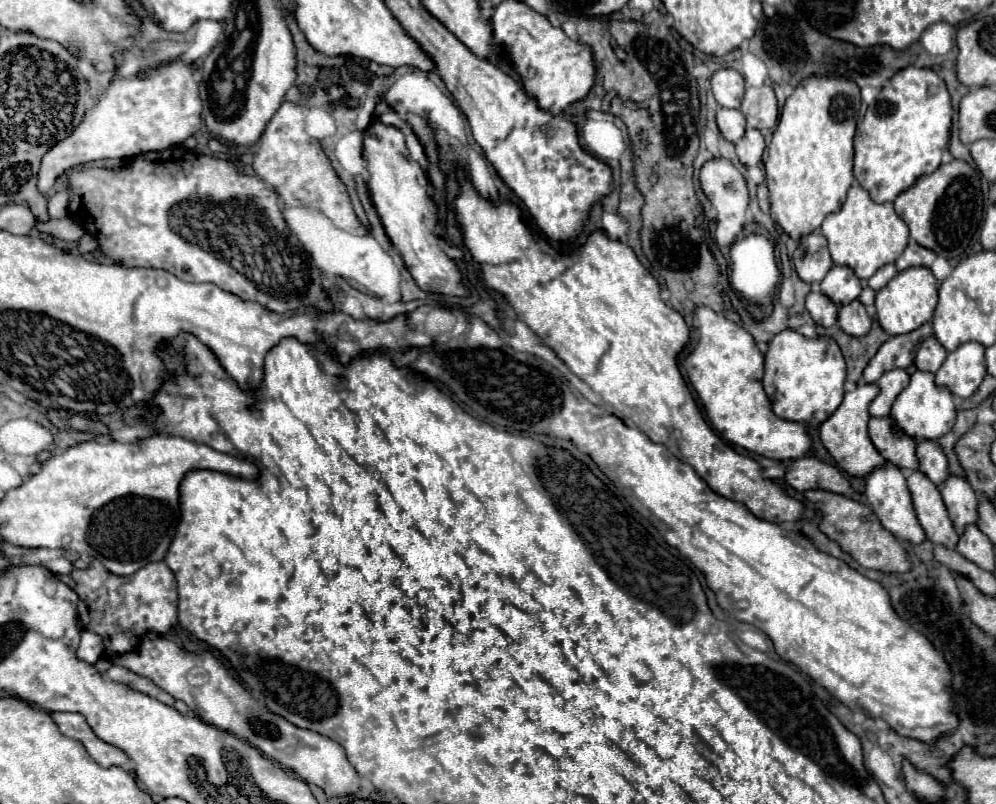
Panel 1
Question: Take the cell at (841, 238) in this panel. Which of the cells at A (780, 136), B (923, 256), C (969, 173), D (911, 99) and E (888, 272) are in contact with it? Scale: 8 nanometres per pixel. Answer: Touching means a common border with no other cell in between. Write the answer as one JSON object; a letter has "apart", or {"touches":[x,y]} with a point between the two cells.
{"A":{"touches":[839,209]},"B":{"touches":[903,251]},"C":{"touches":[901,219]},"D":{"touches":[870,194]},"E":{"touches":[878,269]}}

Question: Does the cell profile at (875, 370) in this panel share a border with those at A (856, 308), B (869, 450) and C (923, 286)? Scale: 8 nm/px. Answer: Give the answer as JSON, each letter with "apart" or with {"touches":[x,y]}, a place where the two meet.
{"A":"apart","B":{"touches":[868,382]},"C":{"touches":[910,331]}}

